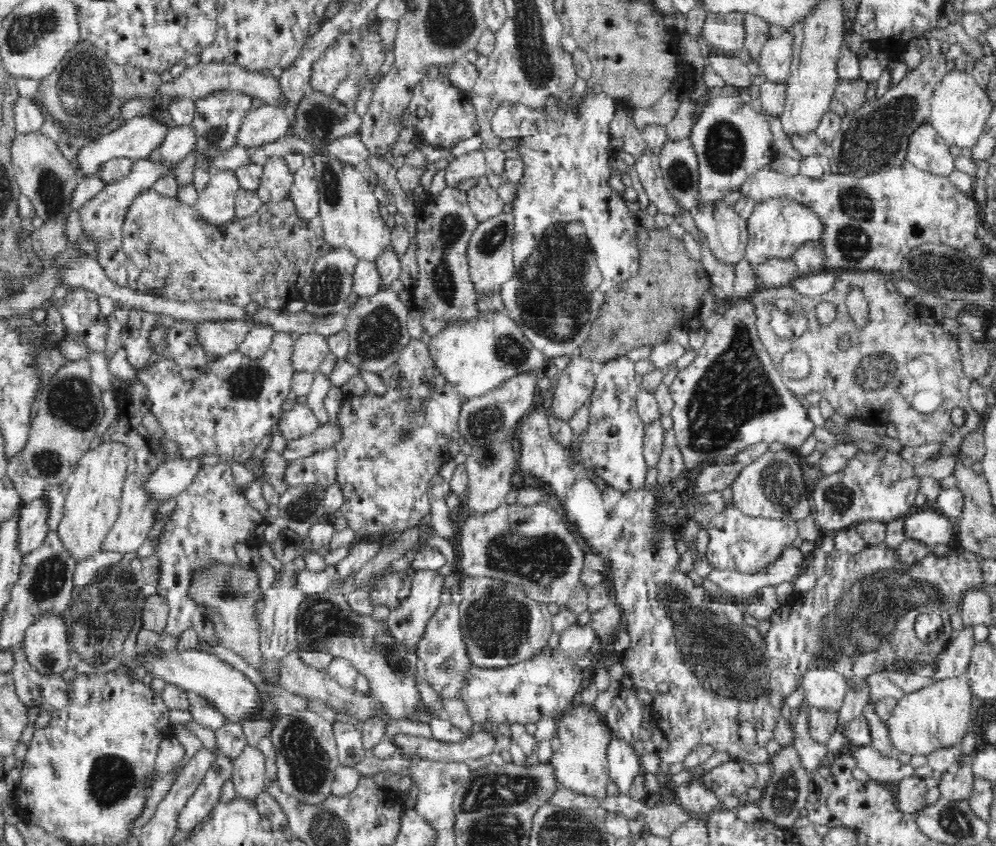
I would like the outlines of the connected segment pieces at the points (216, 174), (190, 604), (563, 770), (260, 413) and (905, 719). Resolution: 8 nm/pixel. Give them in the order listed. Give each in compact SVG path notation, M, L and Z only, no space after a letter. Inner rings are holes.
M232 169L212 171L193 207L207 223L223 225L236 217L235 196L239 188L238 177Z
M230 462L201 467L192 484L176 498L170 520L164 524L158 535L160 542L154 548L153 556L159 563L156 594L166 599L169 608L164 635L174 636L178 640L185 630L194 630L200 644L220 645L215 623L209 614L210 608L198 603L190 595L190 588L196 582L199 571L215 567L241 568L242 560L236 554L236 544L260 544L264 540L264 517L258 508L249 504L244 490L236 484Z
M577 702L557 722L556 735L560 739L560 747L553 752L548 764L554 768L554 777L558 786L563 786L580 795L594 798L596 801L607 797L609 762L607 761L607 746L612 738L612 732L604 722L602 714L594 706Z
M277 332L270 348L259 359L249 358L239 350L230 352L226 356L214 356L193 381L185 381L184 384L180 384L180 380L172 378L172 372L174 372L172 359L159 360L146 368L134 368L127 361L127 355L122 347L108 360L108 368L110 372L116 373L130 382L138 382L145 388L149 398L150 411L164 429L166 440L170 440L178 446L182 460L194 460L194 458L202 458L210 454L226 454L230 461L250 465L250 460L259 454L279 424L283 416L282 404L288 401L286 396L290 392L290 382L295 373L292 360L295 341L290 335L286 332Z
M966 674L946 677L926 688L906 693L888 718L889 737L895 752L929 755L940 748L960 744L972 720L972 691Z

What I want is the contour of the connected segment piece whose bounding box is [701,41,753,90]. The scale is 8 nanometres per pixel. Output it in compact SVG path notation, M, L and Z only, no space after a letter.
M701 41L701 43L704 46L706 61L711 64L718 74L720 74L720 77L726 82L726 85L736 87L739 90L752 85L752 80L750 80L750 78L753 76L748 71L747 65L743 64L739 57L715 55L714 52L710 52L709 49L705 47L705 43L703 43L703 41Z

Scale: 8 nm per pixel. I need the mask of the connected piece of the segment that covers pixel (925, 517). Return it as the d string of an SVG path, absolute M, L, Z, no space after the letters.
M919 509L904 518L904 535L928 548L934 548L937 544L948 545L956 536L952 522L946 516Z

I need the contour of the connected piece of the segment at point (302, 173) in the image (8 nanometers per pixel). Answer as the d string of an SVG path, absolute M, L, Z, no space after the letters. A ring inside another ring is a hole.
M310 156L303 158L303 165L293 172L294 182L289 192L289 198L296 203L298 212L306 219L319 214L320 196L316 180L314 159Z

